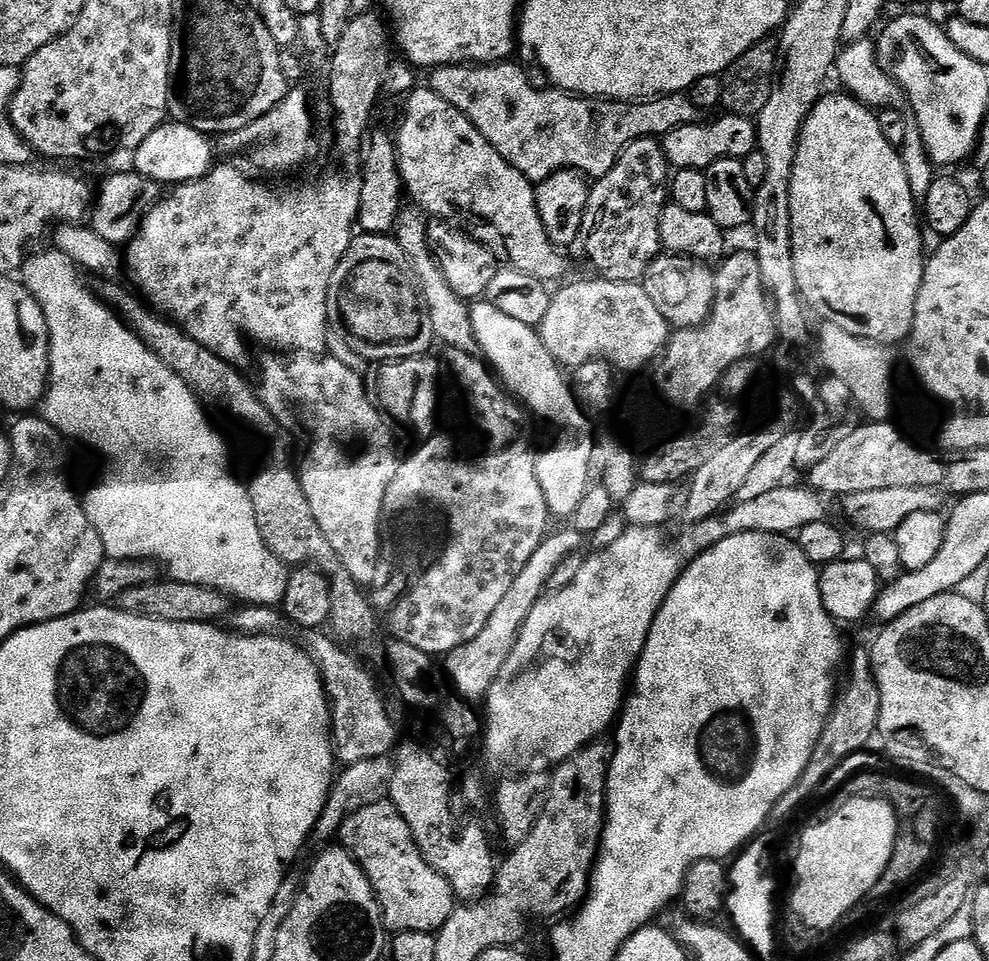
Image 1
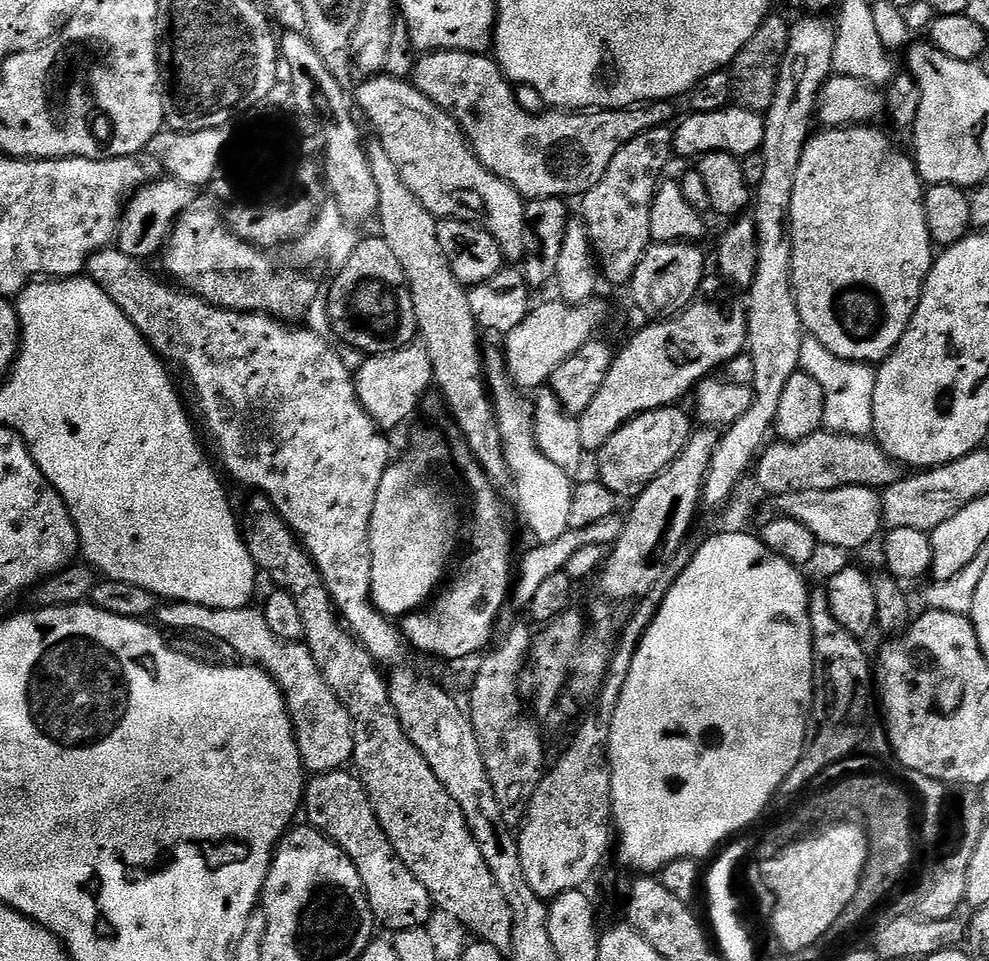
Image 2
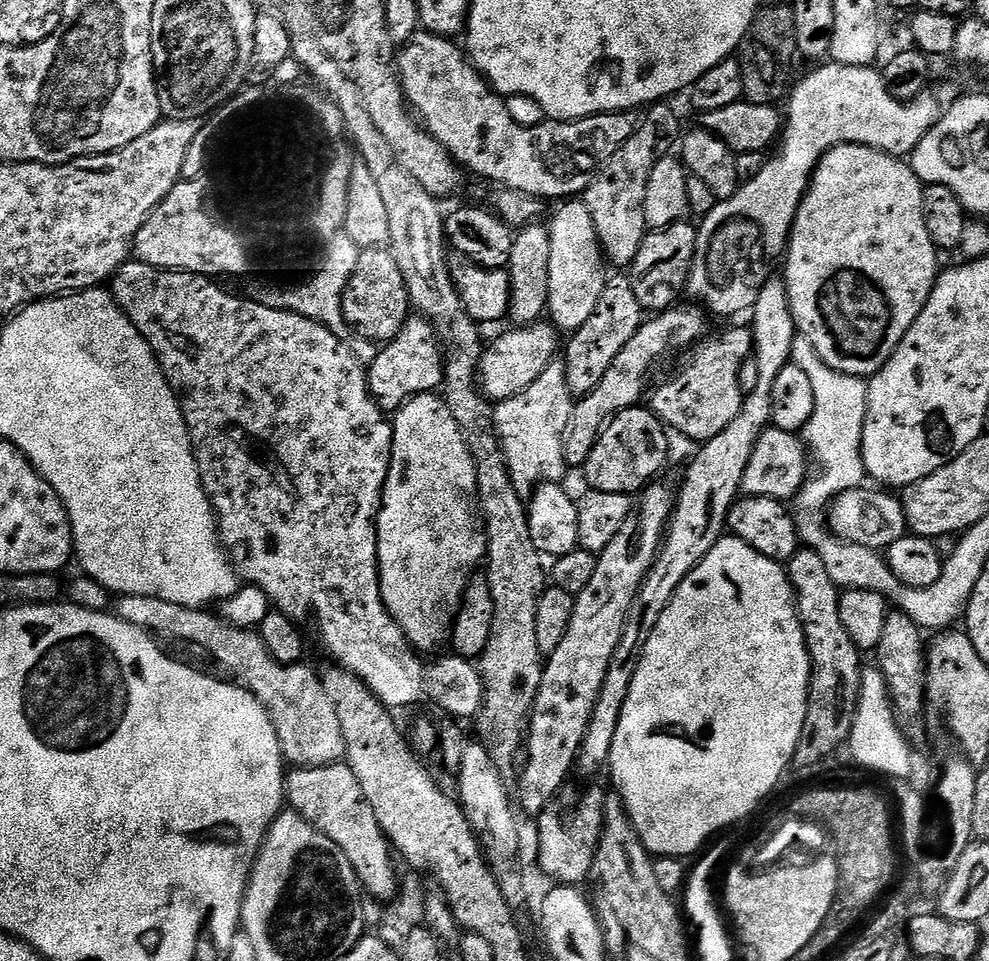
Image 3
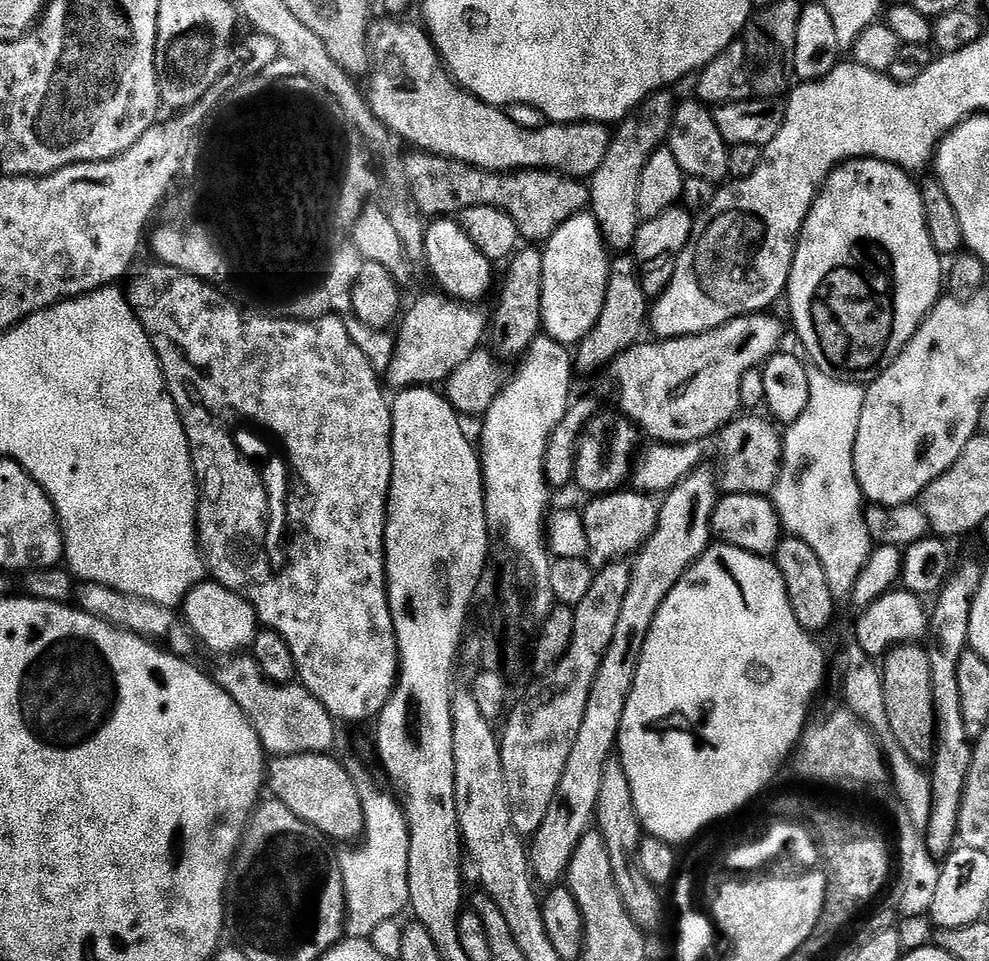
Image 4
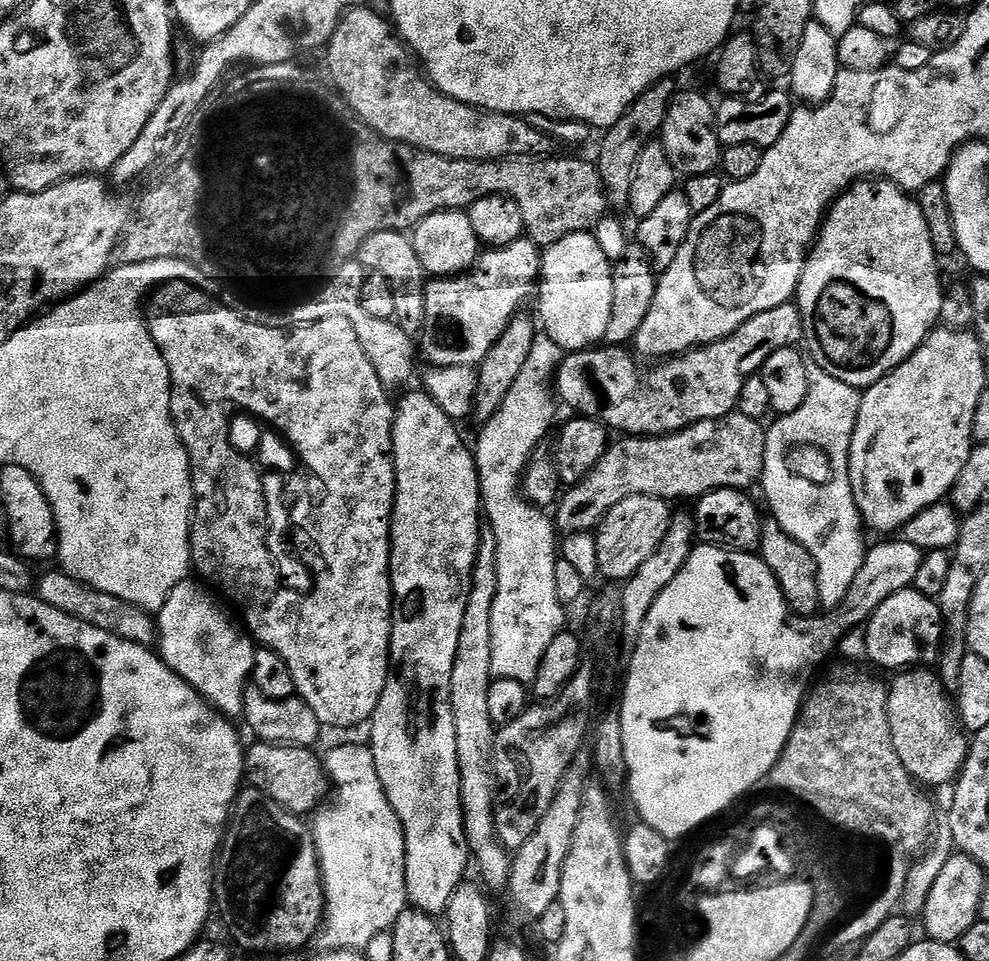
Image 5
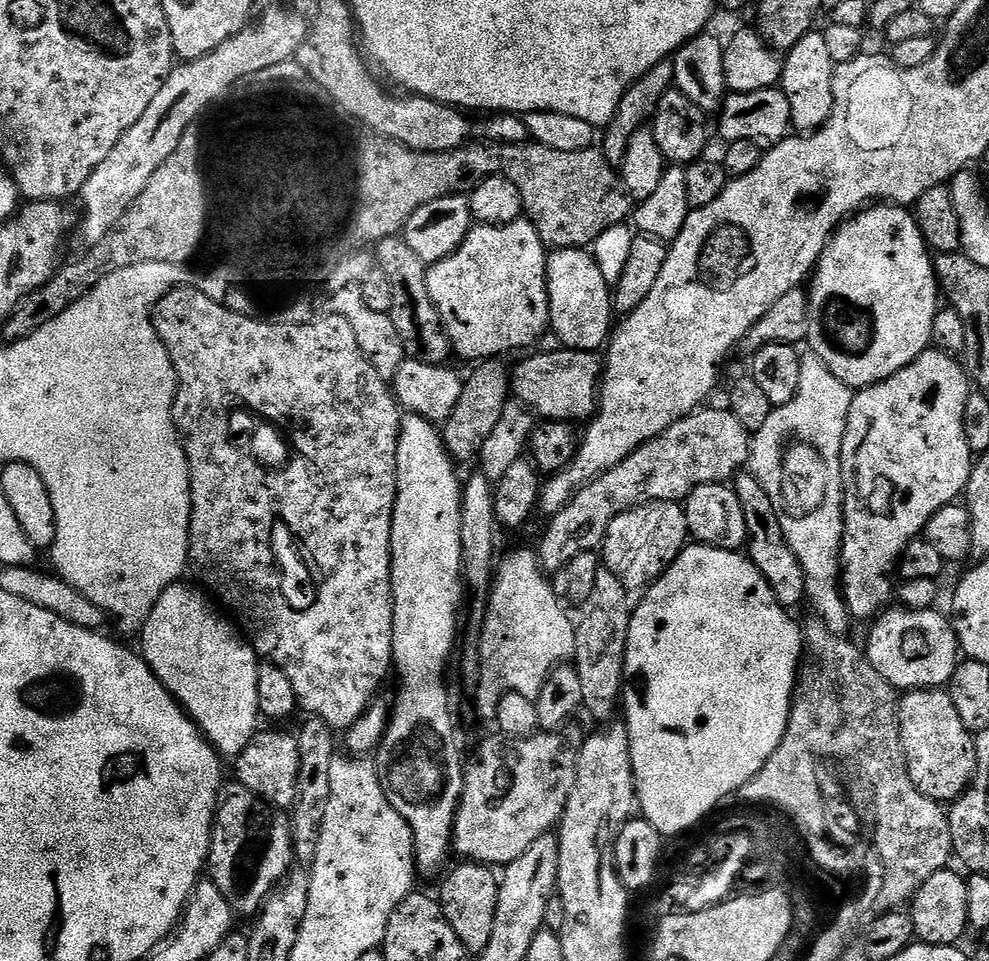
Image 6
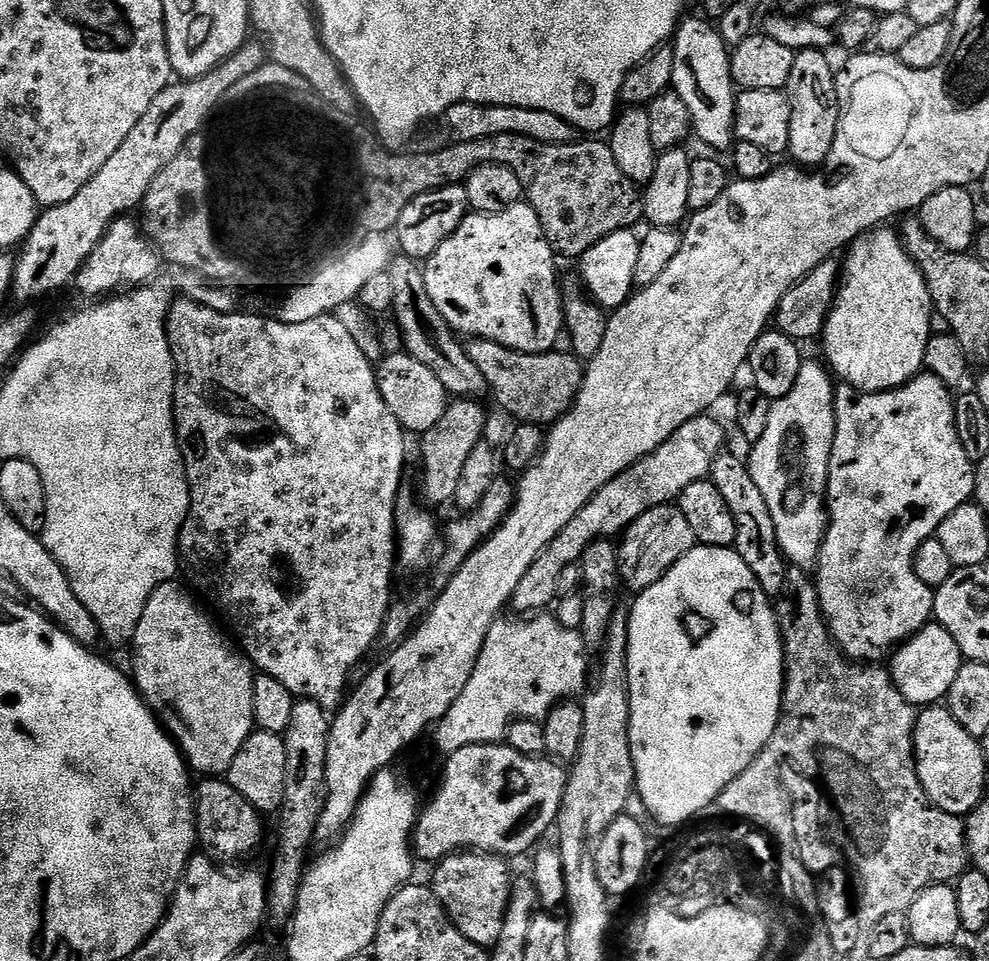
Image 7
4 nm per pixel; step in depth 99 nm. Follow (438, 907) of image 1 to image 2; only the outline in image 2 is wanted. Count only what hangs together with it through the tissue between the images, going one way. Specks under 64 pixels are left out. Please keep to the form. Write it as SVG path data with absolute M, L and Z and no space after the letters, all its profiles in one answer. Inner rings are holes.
M324 772L313 780L311 777L304 790L303 815L308 815L307 823L311 827L323 832L354 862L377 925L384 927L385 924L393 933L423 928L434 913L430 894L426 886L410 874L402 858L398 858L374 814L359 775L349 772Z

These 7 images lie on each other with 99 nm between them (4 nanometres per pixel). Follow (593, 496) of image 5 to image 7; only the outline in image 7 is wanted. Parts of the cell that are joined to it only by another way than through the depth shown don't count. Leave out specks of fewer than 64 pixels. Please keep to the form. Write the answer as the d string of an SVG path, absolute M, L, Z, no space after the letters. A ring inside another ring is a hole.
M705 414L696 416L686 426L678 429L674 435L658 450L654 450L649 456L644 456L635 464L633 468L628 468L621 476L615 476L538 554L534 566L526 570L522 582L518 582L518 590L514 590L510 601L511 611L516 614L540 614L545 611L544 608L557 599L556 587L558 578L562 578L562 570L571 564L579 564L580 556L590 546L592 540L602 540L605 538L616 538L623 533L640 517L644 512L649 512L651 508L657 508L660 504L671 504L679 501L682 490L690 486L693 482L705 479L712 471L714 458L718 458L721 452L725 451L724 428L715 420L715 415Z

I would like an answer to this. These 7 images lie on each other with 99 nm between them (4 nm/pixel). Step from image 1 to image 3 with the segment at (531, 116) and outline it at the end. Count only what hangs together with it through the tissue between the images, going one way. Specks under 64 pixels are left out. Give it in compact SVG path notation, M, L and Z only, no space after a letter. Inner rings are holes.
M427 30L416 31L399 49L394 67L408 107L436 140L442 142L461 169L469 168L474 175L493 180L500 188L513 188L527 196L539 196L545 202L560 202L587 192L596 173L615 154L618 146L634 134L638 123L637 113L629 110L603 112L601 116L587 116L581 120L548 120L533 128L524 128L510 116L505 97L492 90L491 84L468 59L467 51L455 39Z

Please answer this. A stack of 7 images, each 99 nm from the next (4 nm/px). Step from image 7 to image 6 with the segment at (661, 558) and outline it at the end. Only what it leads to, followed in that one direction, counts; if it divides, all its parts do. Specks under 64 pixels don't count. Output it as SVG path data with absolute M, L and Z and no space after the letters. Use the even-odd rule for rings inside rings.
M655 500L613 518L602 545L602 564L624 588L644 590L678 559L689 540L683 503Z

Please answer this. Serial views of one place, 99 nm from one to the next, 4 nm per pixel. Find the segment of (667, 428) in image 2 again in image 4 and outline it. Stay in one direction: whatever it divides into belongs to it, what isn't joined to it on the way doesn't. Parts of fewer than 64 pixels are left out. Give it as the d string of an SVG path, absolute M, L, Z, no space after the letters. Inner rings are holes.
M601 411L596 415L585 426L583 434L576 441L576 461L572 467L575 487L578 486L582 491L589 492L587 495L592 498L621 491L630 472L630 461L638 452L636 436L638 437L636 425L619 411Z

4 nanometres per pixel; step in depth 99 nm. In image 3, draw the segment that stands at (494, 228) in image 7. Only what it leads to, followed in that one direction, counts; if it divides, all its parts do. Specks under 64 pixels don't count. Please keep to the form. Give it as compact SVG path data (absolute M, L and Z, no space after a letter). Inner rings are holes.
M419 314L409 315L399 334L387 341L367 365L368 389L376 405L392 414L423 392L435 393L444 382L444 353L432 321Z

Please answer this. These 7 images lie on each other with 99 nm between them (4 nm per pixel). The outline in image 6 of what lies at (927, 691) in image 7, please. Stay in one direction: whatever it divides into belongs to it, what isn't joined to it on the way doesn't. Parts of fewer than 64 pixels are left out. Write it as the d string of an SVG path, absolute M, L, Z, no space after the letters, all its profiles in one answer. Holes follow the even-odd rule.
M916 606L911 610L900 610L904 612L892 612L893 610L885 610L875 617L872 629L868 632L868 644L866 643L866 651L868 653L868 661L870 666L874 666L874 670L878 670L878 674L882 674L882 678L886 678L886 682L890 682L890 686L897 690L915 690L918 688L944 688L951 681L954 670L958 663L958 641L956 638L956 629L952 626L952 621L947 615L944 616L940 612L935 612L932 606Z

